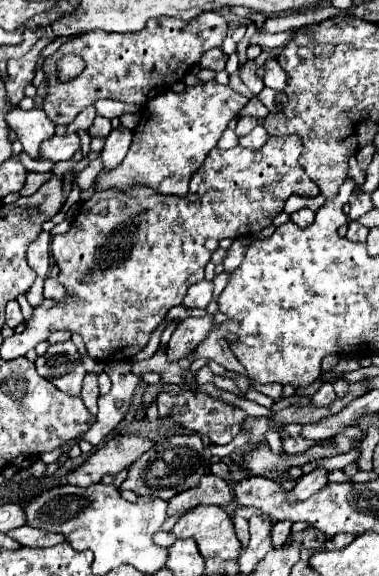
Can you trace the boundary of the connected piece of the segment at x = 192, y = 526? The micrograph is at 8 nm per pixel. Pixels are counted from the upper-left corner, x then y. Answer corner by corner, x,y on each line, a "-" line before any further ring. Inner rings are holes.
199,505
197,509
181,515
171,533
177,539
195,539
197,549
205,559
237,559
241,553
233,519
215,505

